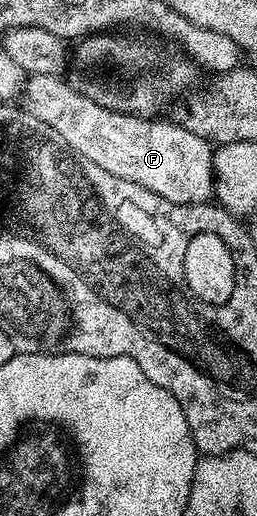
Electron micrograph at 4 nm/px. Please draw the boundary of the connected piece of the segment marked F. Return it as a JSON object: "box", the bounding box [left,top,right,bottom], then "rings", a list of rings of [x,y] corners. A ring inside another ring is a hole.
{"box":[26,75,213,203],"rings":[[[58,75],[31,76],[26,83],[26,110],[54,129],[70,150],[94,161],[94,165],[102,165],[114,177],[134,181],[158,193],[158,197],[166,197],[166,201],[206,203],[213,198],[213,144],[190,133],[179,122],[166,123],[162,117],[143,119],[106,109],[83,90],[75,91],[66,80]]]}

